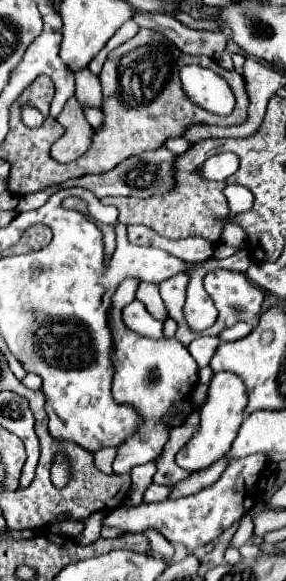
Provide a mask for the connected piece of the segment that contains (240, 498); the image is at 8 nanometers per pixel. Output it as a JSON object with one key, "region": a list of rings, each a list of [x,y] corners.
{"region":[[[263,453],[235,459],[227,465],[227,469],[217,479],[217,483],[213,483],[207,489],[195,495],[169,499],[163,503],[151,503],[151,505],[141,503],[135,507],[119,507],[111,511],[109,517],[105,517],[103,525],[115,525],[125,533],[143,533],[147,529],[153,529],[161,533],[169,543],[179,543],[187,547],[187,551],[193,551],[195,547],[207,545],[213,539],[217,539],[227,527],[233,525],[233,521],[241,519],[255,505],[257,479],[265,463],[267,463],[267,457]]]}

